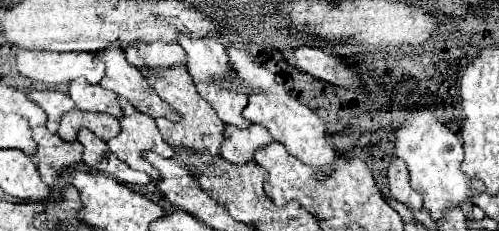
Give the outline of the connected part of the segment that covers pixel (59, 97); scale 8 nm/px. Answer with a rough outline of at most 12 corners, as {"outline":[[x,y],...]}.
{"outline":[[51,89],[31,91],[49,117],[47,127],[57,131],[61,117],[75,109],[67,93]]}

